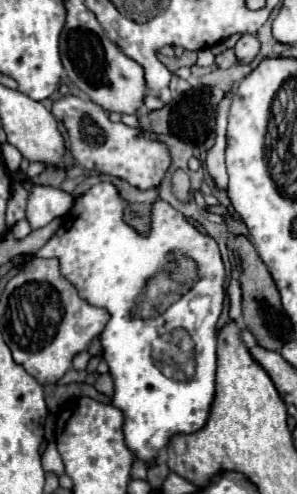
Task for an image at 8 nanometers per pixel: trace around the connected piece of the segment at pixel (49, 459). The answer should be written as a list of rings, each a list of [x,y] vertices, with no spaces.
[[[49,442],[43,456],[41,456],[41,464],[43,464],[43,470],[45,472],[55,472],[57,476],[61,476],[65,470],[63,470],[63,460],[59,458],[59,452],[57,452],[57,446],[55,442]]]

